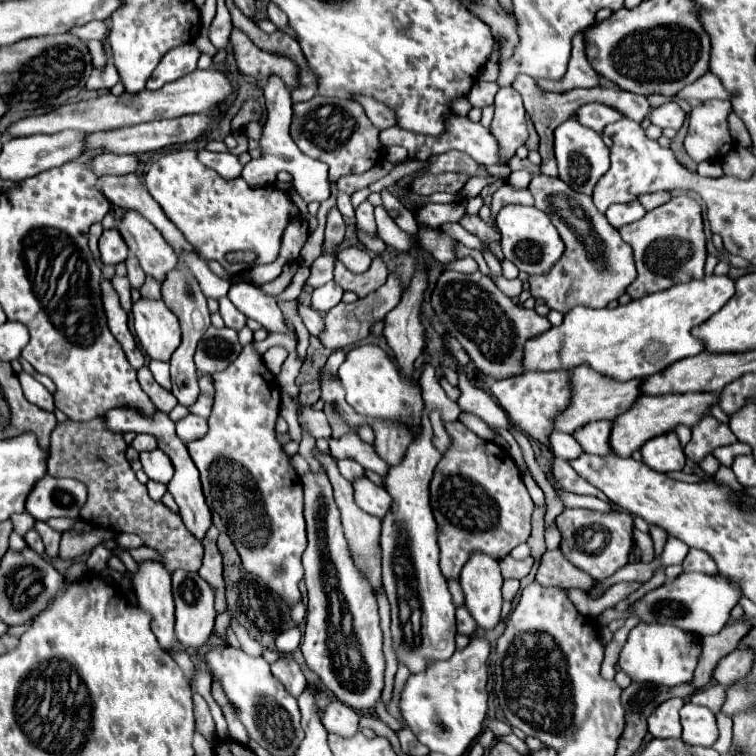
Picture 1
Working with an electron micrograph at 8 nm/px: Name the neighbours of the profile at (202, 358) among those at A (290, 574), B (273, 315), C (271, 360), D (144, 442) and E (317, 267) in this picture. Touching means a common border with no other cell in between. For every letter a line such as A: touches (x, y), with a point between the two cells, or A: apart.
A: touches (230, 363)
B: apart
C: apart
D: apart
E: apart

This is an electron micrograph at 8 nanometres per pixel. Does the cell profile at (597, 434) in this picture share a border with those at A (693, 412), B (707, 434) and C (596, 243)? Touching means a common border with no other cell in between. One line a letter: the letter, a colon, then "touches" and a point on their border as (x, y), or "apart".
A: touches (607, 438)
B: apart
C: apart

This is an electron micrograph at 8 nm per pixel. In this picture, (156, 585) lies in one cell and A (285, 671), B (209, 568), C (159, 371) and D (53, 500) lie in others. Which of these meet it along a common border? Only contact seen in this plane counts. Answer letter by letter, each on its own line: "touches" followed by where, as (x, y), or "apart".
A: apart
B: apart
C: apart
D: apart

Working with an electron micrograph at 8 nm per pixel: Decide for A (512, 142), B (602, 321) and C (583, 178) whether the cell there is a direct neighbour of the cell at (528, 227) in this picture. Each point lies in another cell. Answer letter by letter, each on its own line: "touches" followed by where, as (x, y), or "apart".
A: apart
B: apart
C: apart

